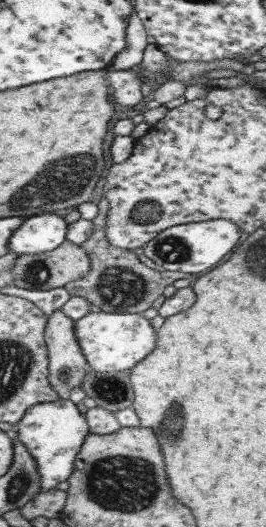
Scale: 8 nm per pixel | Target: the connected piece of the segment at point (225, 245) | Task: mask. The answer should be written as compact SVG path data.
M232 218L175 225L157 235L141 251L165 270L204 275L219 265L235 247L237 248L237 243L241 239L241 232L240 226Z

